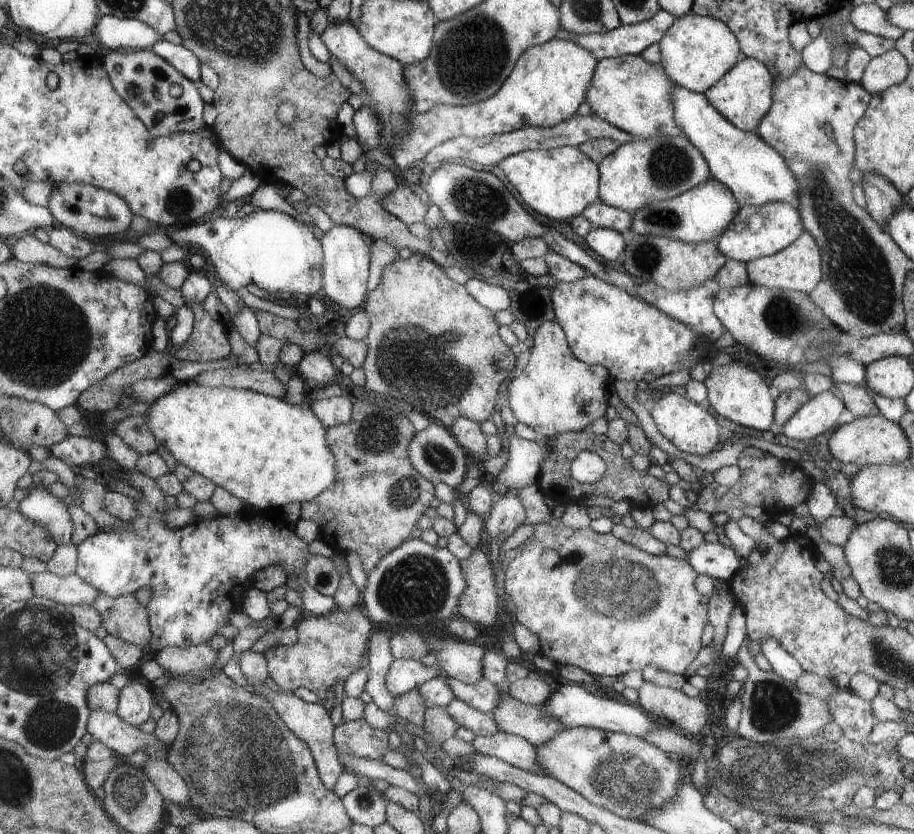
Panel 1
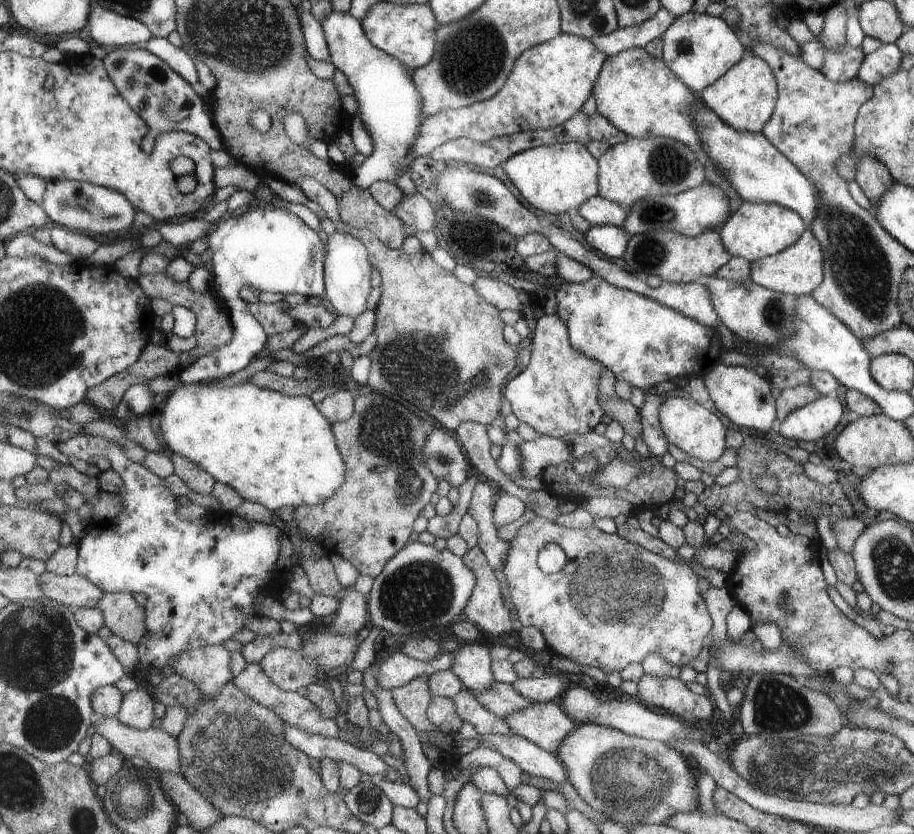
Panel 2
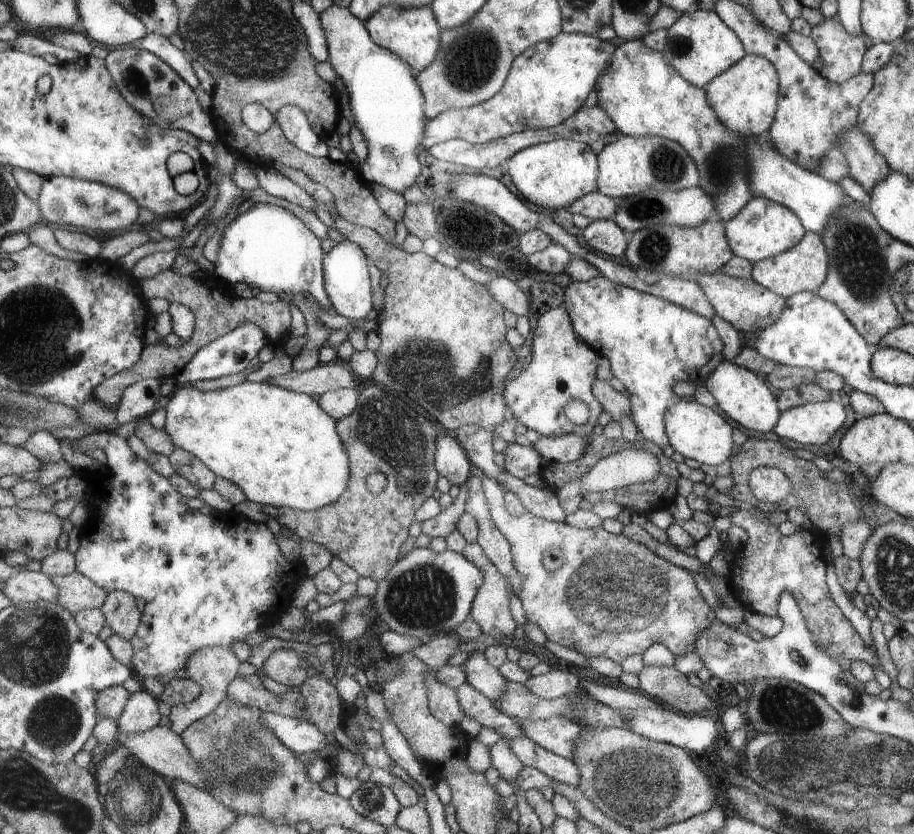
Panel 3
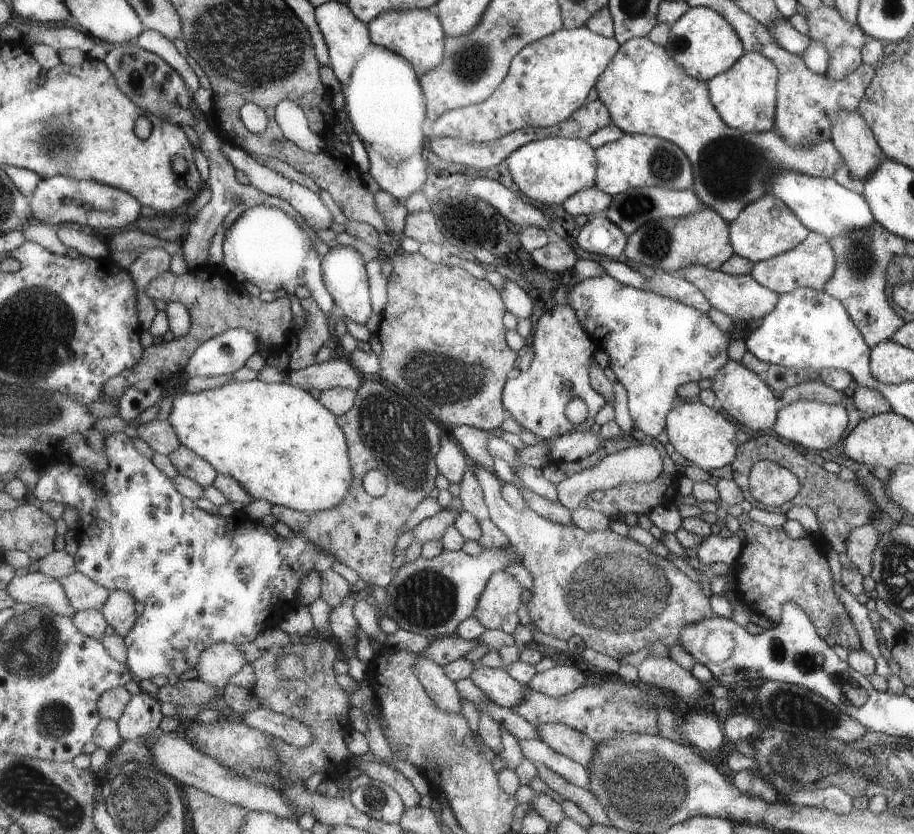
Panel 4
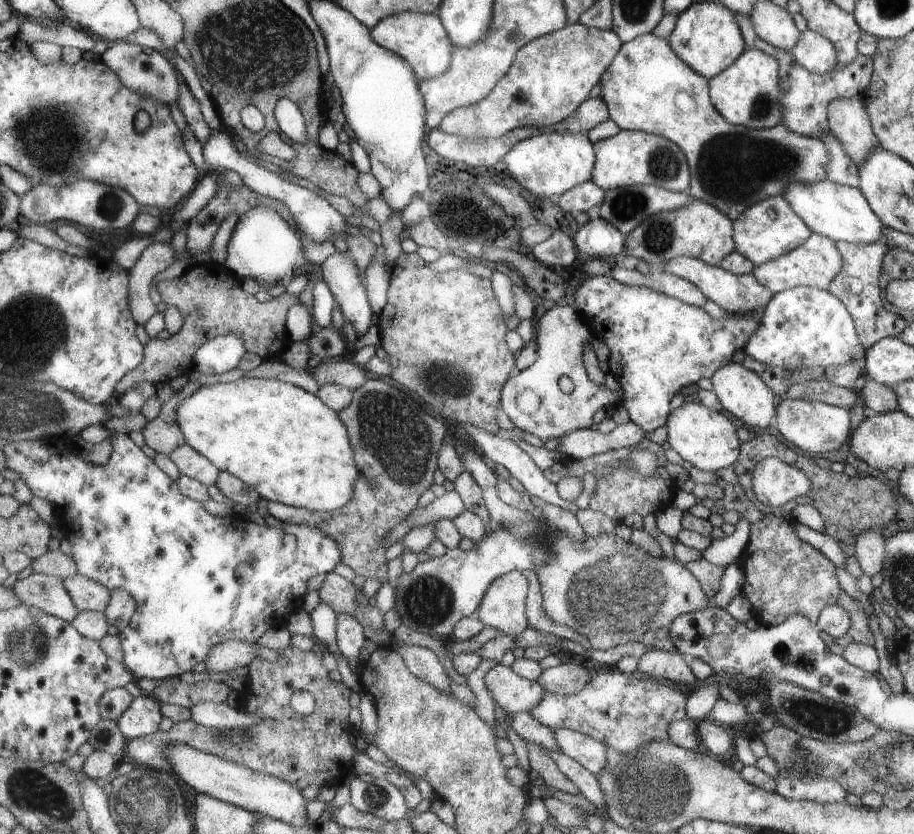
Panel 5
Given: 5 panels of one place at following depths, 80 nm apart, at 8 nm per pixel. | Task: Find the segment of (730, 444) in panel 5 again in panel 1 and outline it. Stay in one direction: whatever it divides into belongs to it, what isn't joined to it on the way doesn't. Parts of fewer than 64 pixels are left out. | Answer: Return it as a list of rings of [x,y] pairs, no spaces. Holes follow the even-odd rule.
[[[667,392],[656,400],[649,414],[662,436],[683,452],[703,456],[711,452],[713,446],[717,444],[720,426],[717,426],[715,418],[707,414],[701,406],[697,406],[694,401],[689,402],[685,396]]]

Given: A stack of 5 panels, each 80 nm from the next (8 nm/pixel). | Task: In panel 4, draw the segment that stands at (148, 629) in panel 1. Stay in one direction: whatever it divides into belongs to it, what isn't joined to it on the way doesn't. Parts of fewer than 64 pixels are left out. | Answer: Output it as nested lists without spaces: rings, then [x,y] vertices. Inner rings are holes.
[[[116,589],[111,591],[110,599],[102,612],[114,631],[124,638],[135,627],[139,607],[140,603],[129,592]]]

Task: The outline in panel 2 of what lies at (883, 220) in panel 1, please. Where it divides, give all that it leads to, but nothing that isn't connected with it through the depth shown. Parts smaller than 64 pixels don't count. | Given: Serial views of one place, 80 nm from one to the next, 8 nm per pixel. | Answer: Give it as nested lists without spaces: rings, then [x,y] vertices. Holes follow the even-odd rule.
[[[864,155],[859,159],[855,157],[855,160],[857,168],[854,181],[875,208],[879,197],[893,184],[893,178],[888,168],[875,157]]]

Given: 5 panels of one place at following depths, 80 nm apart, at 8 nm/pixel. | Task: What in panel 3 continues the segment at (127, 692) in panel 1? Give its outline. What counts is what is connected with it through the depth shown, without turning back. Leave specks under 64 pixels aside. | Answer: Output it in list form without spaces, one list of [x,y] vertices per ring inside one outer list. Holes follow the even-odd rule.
[[[144,688],[132,693],[117,720],[119,732],[140,733],[156,727],[161,722],[158,699]]]

